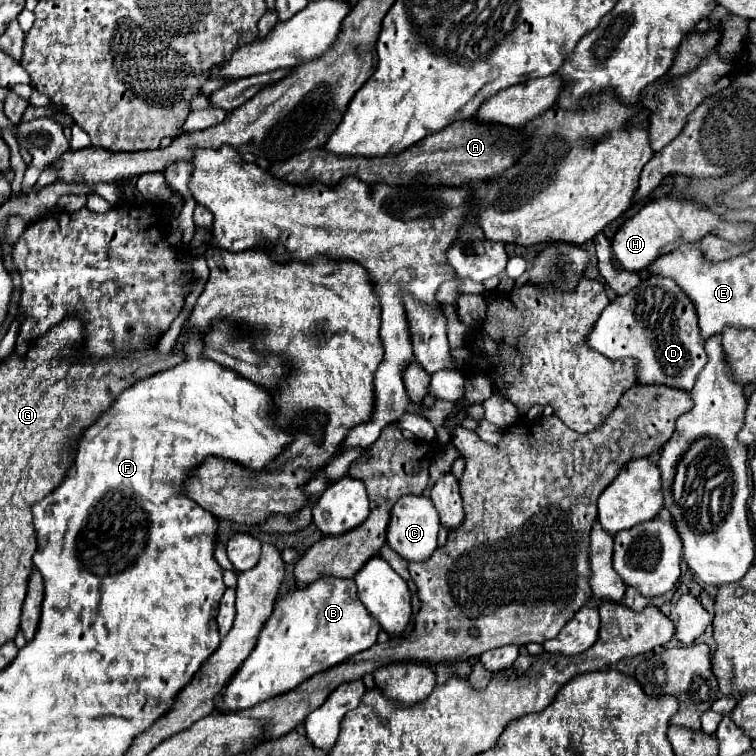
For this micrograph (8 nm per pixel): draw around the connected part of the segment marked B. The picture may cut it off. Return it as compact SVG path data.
M330 576L330 578L316 580L306 588L294 588L288 592L288 596L276 602L274 612L264 624L252 654L240 666L236 676L230 680L222 706L224 710L242 710L242 708L256 706L258 702L264 702L266 698L272 698L276 694L284 694L296 688L300 682L308 680L310 676L318 674L320 670L328 670L348 660L350 656L370 648L376 642L378 632L380 632L380 624L376 622L376 618L372 618L372 614L368 614L364 604L358 600L354 580L340 580Z

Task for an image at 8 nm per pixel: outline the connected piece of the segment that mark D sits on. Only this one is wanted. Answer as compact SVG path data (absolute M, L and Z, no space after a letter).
M644 278L636 290L610 302L586 336L586 344L612 360L636 356L640 360L636 364L638 384L664 384L684 392L692 390L700 370L708 362L692 302L676 290L674 282L664 278Z

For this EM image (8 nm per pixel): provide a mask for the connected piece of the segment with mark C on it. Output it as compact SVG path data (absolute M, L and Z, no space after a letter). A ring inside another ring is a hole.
M406 494L402 496L394 506L388 522L388 532L386 532L386 542L406 560L426 560L434 548L436 548L436 538L438 538L438 528L440 528L440 518L438 512L432 504L430 498L426 496L414 496Z

